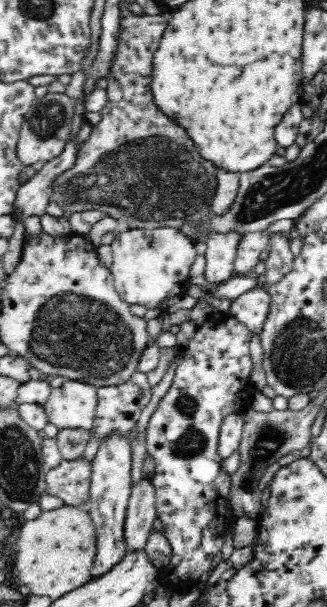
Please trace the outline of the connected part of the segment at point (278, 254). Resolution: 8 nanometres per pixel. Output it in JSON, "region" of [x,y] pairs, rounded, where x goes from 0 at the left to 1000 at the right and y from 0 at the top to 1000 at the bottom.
{"region":[[[832,384],[823,392],[826,420],[810,428],[810,446],[801,451],[807,473],[835,473],[859,466],[896,443],[902,425],[884,409],[881,390],[869,386]]]}

